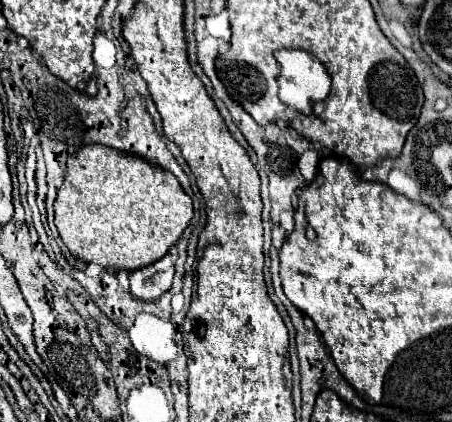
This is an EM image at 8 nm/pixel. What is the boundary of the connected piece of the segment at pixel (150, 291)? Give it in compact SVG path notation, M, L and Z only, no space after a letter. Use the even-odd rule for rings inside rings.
M168 252L164 258L130 272L130 292L140 300L156 300L172 286L174 258Z

